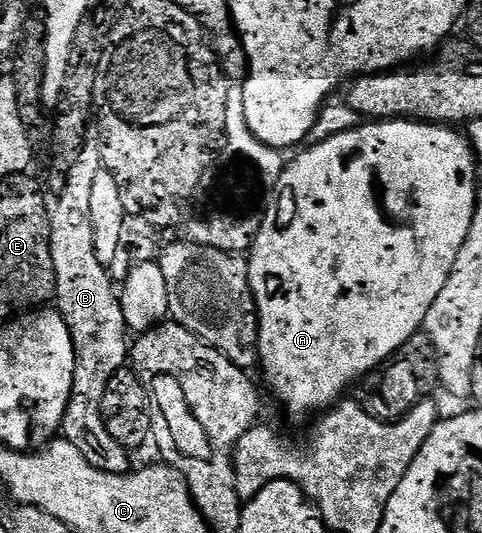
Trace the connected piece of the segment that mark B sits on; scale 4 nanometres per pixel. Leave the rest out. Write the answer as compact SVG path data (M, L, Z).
M96 139L84 144L78 163L70 167L64 191L57 200L60 202L51 210L50 251L54 255L56 272L54 305L64 317L76 348L74 383L66 407L62 437L74 443L95 468L125 474L130 469L129 450L110 439L110 431L106 431L106 423L102 419L102 395L106 395L106 383L110 383L118 370L125 368L130 357L130 330L122 315L117 290L112 290L109 270L98 259L94 243L90 194L94 188L94 175L98 175L102 167L100 146L101 142Z

